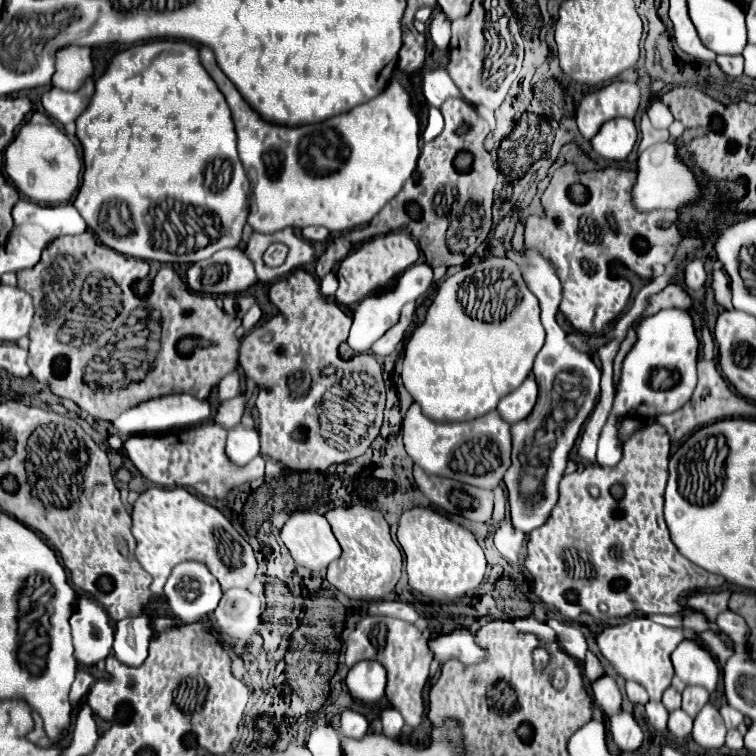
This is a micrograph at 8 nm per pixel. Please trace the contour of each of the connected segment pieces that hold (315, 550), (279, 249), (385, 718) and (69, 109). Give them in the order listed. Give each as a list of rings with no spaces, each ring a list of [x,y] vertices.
[[[316,511],[292,513],[280,535],[294,561],[310,571],[324,571],[342,553],[330,523]]]
[[[272,243],[266,253],[264,253],[264,263],[270,265],[270,267],[278,267],[284,263],[286,259],[286,253],[288,253],[288,247],[282,245],[282,243]]]
[[[384,709],[382,713],[380,713],[380,721],[382,724],[382,733],[386,735],[386,737],[398,737],[398,733],[400,733],[400,729],[402,729],[402,725],[404,725],[404,719],[400,713],[396,713],[396,709]]]
[[[88,77],[78,91],[64,91],[52,87],[42,95],[42,107],[48,117],[66,125],[76,121],[76,117],[86,109],[94,93],[94,77]]]

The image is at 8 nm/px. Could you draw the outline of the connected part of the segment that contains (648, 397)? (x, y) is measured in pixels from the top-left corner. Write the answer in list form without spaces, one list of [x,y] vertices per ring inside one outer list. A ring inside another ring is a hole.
[[[666,309],[638,323],[638,341],[624,357],[613,406],[598,441],[596,462],[599,465],[614,467],[620,462],[623,446],[619,439],[618,422],[624,417],[650,417],[656,413],[670,413],[680,409],[692,397],[696,387],[696,361],[698,339],[692,337],[692,319],[686,311]],[[656,367],[664,367],[670,371],[672,383],[664,389],[652,387],[650,377]]]

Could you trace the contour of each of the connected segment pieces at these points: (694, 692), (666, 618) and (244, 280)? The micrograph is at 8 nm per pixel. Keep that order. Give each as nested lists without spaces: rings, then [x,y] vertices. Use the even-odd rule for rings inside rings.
[[[686,687],[682,693],[682,709],[690,715],[696,717],[696,713],[708,703],[708,691],[704,687]]]
[[[652,615],[650,619],[668,629],[680,629],[680,623],[682,623],[682,617],[678,617],[678,615]]]
[[[222,249],[206,261],[194,263],[186,273],[192,291],[210,295],[228,295],[248,291],[258,283],[252,261],[242,249]]]

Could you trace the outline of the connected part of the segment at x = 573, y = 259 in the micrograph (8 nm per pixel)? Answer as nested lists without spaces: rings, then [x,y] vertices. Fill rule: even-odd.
[[[562,167],[558,173],[554,173],[550,187],[542,195],[546,219],[526,219],[524,243],[528,249],[538,251],[544,259],[552,261],[562,283],[560,311],[580,333],[604,333],[608,325],[622,315],[630,301],[632,285],[624,273],[632,271],[642,279],[650,279],[652,265],[670,263],[680,243],[678,217],[674,211],[634,211],[630,203],[630,189],[634,181],[634,171],[618,167],[590,173],[576,173],[574,167]],[[572,183],[582,183],[588,189],[590,199],[584,205],[576,205],[568,197],[568,187]],[[638,239],[644,239],[648,245],[636,245]]]

